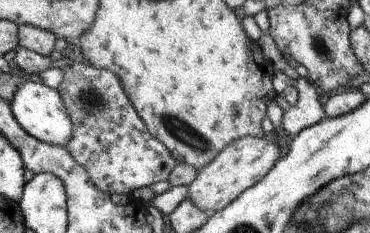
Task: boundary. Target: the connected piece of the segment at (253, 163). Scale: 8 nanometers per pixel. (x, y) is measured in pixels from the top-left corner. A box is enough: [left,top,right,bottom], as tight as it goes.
[187,133,285,215]

